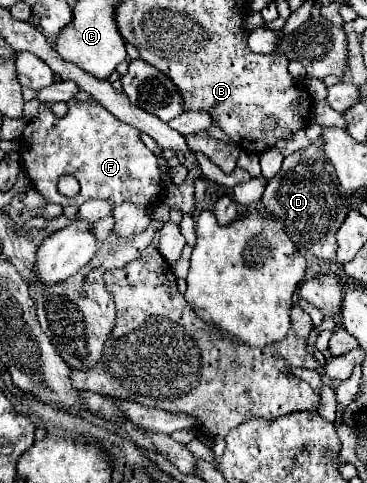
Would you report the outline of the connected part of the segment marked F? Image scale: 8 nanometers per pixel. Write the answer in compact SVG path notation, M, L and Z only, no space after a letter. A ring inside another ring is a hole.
M92 100L70 104L68 114L62 118L54 116L48 104L42 104L38 116L24 128L20 156L24 170L34 188L42 194L44 204L78 208L86 200L98 198L110 200L114 206L132 202L138 208L148 208L164 192L160 158L144 146L140 130L114 118L104 106ZM64 174L72 174L80 182L80 194L76 198L58 194L56 182Z

